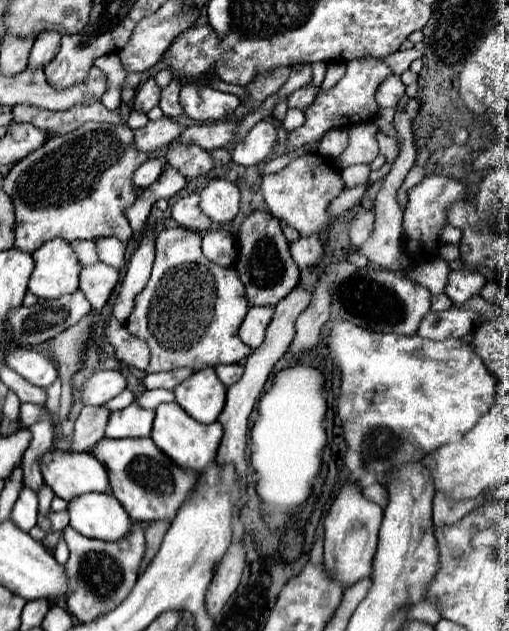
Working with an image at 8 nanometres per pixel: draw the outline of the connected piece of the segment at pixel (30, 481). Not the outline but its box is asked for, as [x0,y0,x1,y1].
[22,413,54,491]

